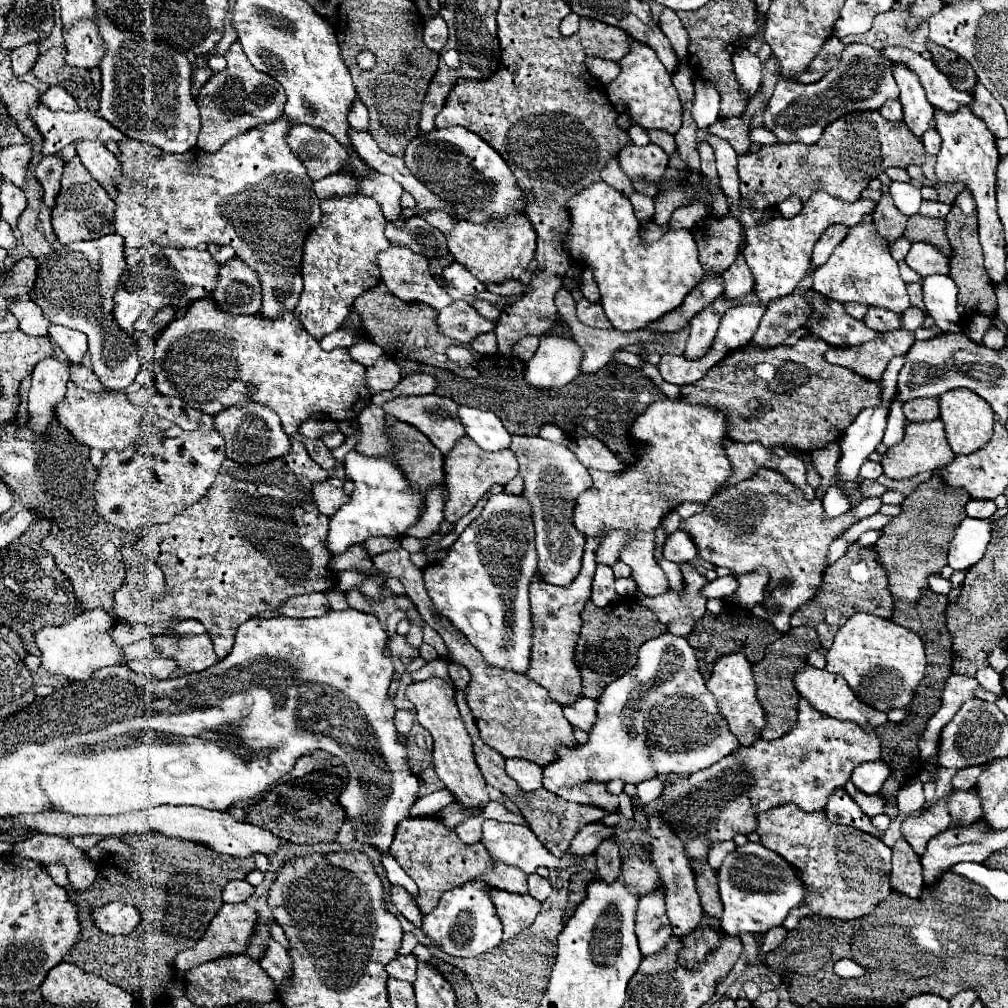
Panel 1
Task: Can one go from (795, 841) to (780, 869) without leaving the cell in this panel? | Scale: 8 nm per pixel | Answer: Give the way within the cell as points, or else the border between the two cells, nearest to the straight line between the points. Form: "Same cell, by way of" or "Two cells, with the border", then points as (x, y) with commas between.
Two cells, with the border (769, 850), (776, 852), (778, 856), (782, 856), (784, 860), (787, 860), (788, 864), (791, 864), (791, 867), (797, 870), (799, 877)

